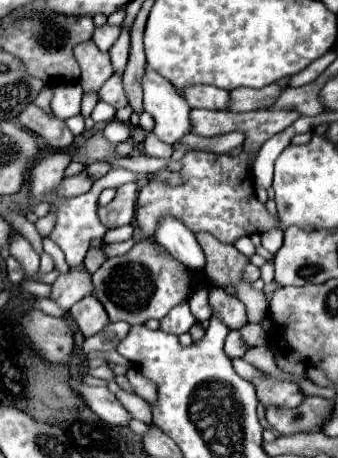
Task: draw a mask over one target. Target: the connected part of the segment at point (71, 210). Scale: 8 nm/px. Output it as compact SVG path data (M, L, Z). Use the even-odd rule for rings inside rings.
M114 169L114 171L110 171L106 177L94 181L93 186L88 193L78 195L78 197L72 197L72 199L56 199L56 201L50 201L50 203L54 203L54 205L58 207L58 211L56 211L58 221L56 221L54 231L50 233L50 239L64 251L66 261L68 261L70 267L80 267L82 261L84 261L84 255L86 255L86 251L88 251L88 247L90 247L90 241L92 241L94 237L102 239L102 235L108 231L108 229L100 223L100 219L98 219L98 215L96 215L100 191L106 189L106 187L118 187L118 185L123 185L128 182L136 182L142 178L159 179L166 183L170 183L170 185L180 183L178 173L172 173L172 171L168 171L168 169L151 174L132 173L132 171L126 171L126 169Z

